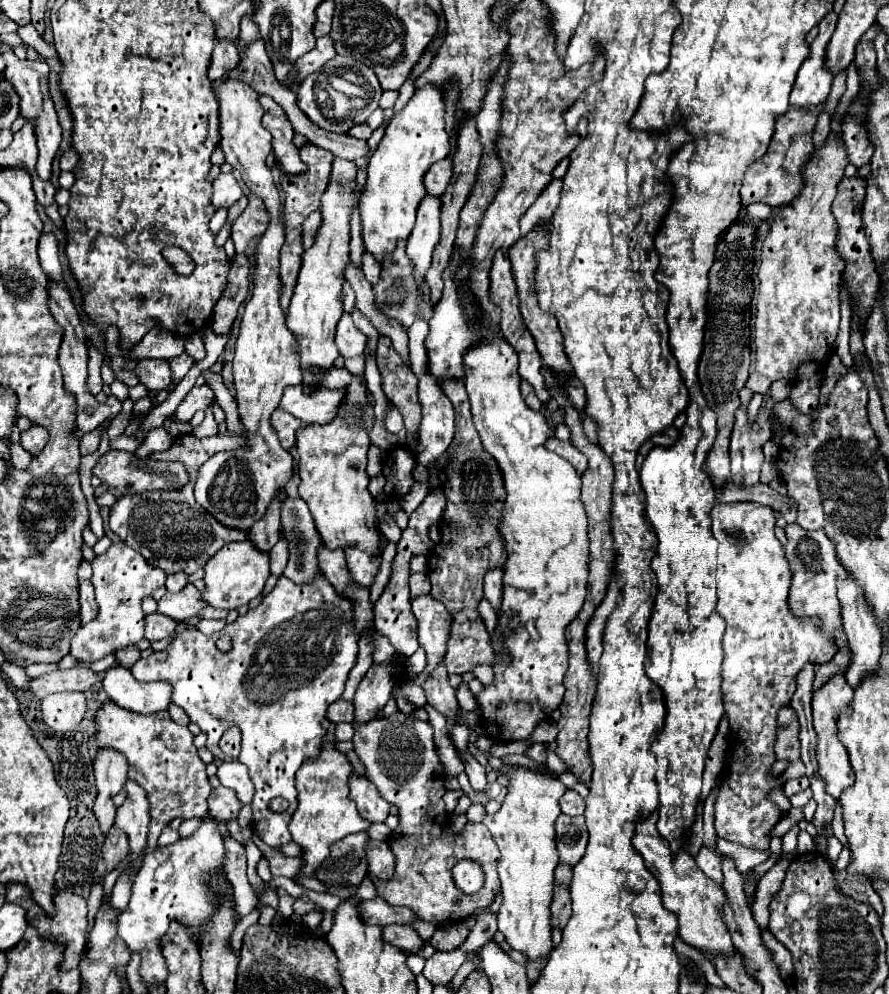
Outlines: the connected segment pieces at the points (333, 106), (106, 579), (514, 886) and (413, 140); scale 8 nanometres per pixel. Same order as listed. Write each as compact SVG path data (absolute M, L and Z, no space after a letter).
M335 56L317 74L309 74L297 88L297 104L303 114L323 130L335 134L347 134L353 126L365 122L369 114L379 106L383 90L375 72L349 56Z
M125 542L111 544L111 548L93 560L93 586L95 600L99 604L99 616L83 624L71 640L71 654L83 662L95 662L107 654L113 654L119 648L133 646L143 638L145 632L145 614L141 610L141 600L151 596L157 588L165 586L167 574L153 568L147 560L129 548Z
M503 766L499 774L507 774L511 780L509 794L501 806L501 810L493 816L485 816L483 824L493 834L493 840L497 842L501 850L501 862L499 862L499 880L501 880L501 894L503 902L499 908L499 932L505 936L505 942L527 956L527 960L539 960L547 958L553 950L551 942L551 898L553 898L553 870L559 864L559 854L555 846L555 820L561 814L559 798L565 792L565 786L551 774L533 772L525 766Z
M425 84L417 88L405 108L387 122L385 136L381 138L375 154L369 158L367 184L361 194L359 212L363 226L363 246L379 262L385 254L395 250L397 238L409 238L415 226L417 206L423 196L427 196L423 176L433 162L449 154L449 148L443 92L433 84Z

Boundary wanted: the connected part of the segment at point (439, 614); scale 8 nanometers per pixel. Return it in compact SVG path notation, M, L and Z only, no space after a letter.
M429 594L411 598L411 608L419 622L419 644L425 648L427 660L429 660L429 666L425 668L425 672L417 676L417 684L423 686L427 680L427 672L433 670L447 652L451 614L445 610L441 602L437 602Z

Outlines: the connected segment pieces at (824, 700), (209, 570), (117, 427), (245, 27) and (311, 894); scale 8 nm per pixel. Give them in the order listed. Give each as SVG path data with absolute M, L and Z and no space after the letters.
M837 672L821 690L815 692L813 696L813 728L817 732L817 762L819 762L819 774L825 780L825 790L837 800L839 794L849 788L855 782L853 776L853 768L849 764L849 756L845 746L837 740L837 718L841 714L841 710L845 710L845 706L849 704L849 700L853 698L853 688L845 682L843 674Z
M249 540L231 542L223 546L207 564L205 564L205 592L201 596L213 608L237 610L243 604L249 604L263 592L265 580L269 578L269 554L259 552Z
M125 400L121 414L117 418L113 418L113 422L111 422L111 428L109 428L109 438L111 440L117 438L117 436L121 436L125 432L127 424L129 424L129 418L131 418L131 412L133 412L133 402Z
M251 16L241 18L241 38L237 40L239 52L241 52L241 48L247 46L247 42L253 42L257 38L259 38L259 30L257 30L257 24L251 20Z
M303 888L303 890L305 890L305 892L303 892L303 894L299 896L299 898L302 896L306 896L313 903L319 905L323 910L334 911L342 901L342 899L333 896L328 892L318 893L306 888Z

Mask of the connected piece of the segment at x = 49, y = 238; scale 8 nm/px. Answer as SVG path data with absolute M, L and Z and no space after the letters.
M45 232L41 236L41 240L39 240L39 262L41 262L47 276L63 280L59 254L57 254L57 240L55 240L55 236L51 232Z

